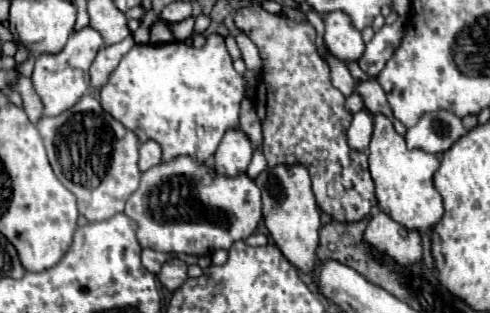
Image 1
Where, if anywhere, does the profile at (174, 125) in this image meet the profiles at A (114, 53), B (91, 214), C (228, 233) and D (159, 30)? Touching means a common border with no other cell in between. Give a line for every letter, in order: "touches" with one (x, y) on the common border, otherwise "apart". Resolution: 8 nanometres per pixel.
A: touches (115, 68)
B: touches (119, 121)
C: touches (186, 156)
D: touches (162, 43)

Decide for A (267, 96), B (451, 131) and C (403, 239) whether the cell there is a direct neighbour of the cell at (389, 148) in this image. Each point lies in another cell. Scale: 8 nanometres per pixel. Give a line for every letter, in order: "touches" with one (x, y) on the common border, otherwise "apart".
A: touches (372, 179)
B: touches (418, 148)
C: touches (397, 221)

